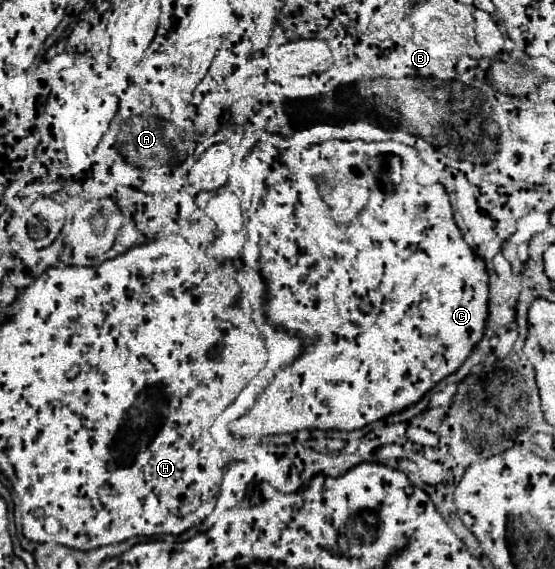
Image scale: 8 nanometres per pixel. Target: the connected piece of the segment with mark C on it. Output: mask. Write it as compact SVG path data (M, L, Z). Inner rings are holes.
M268 136L264 142L260 142L258 148L248 158L244 170L234 172L234 176L230 178L230 188L242 200L244 228L254 230L258 228L258 222L260 226L266 228L266 236L264 236L266 244L262 246L262 270L264 270L264 276L268 278L268 304L264 304L266 314L274 324L284 326L294 334L300 334L304 340L312 342L312 346L304 350L304 354L300 354L292 364L288 364L284 370L276 374L268 390L256 400L256 406L246 416L238 418L232 424L232 430L242 436L266 436L266 434L278 434L278 432L294 432L302 428L340 428L348 431L362 429L372 422L399 413L416 404L431 391L436 382L440 382L446 374L454 372L466 360L472 346L480 340L482 328L484 328L486 298L488 298L488 286L486 286L488 278L486 278L484 262L472 254L472 250L460 238L460 232L452 230L452 220L448 220L448 202L442 186L436 184L430 188L422 188L416 184L414 174L420 168L420 158L414 148L402 146L404 154L396 154L396 156L388 154L388 158L380 158L380 142L370 142L370 144L330 142L324 146L314 146L310 150L304 150L304 162L298 164L294 172L286 170L286 174L278 174L276 170L272 170L272 164L276 154L282 148L286 148L286 140L280 136ZM466 290L484 290L486 296L466 296Z

